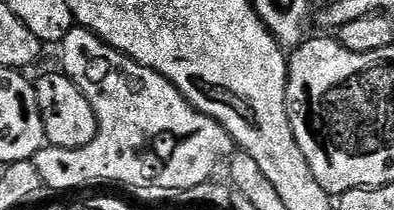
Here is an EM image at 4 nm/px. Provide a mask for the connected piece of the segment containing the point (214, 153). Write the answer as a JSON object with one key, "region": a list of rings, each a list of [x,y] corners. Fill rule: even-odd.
{"region":[[[75,24],[68,32],[68,36],[64,36],[60,50],[62,50],[61,73],[69,76],[80,88],[80,92],[84,92],[84,96],[88,96],[88,104],[92,104],[92,112],[96,112],[98,131],[96,132],[96,140],[92,140],[92,144],[84,144],[84,148],[79,150],[76,148],[56,148],[47,144],[43,150],[36,152],[32,161],[36,164],[36,168],[40,172],[40,180],[47,191],[78,190],[81,186],[94,186],[97,182],[119,182],[122,186],[135,186],[138,190],[178,190],[178,192],[185,192],[188,188],[196,188],[200,184],[211,181],[215,177],[214,169],[221,164],[222,157],[224,157],[224,162],[227,155],[235,149],[234,141],[230,139],[225,128],[216,120],[209,118],[204,112],[197,110],[172,82],[169,82],[164,76],[160,76],[160,72],[148,68],[143,62],[132,60],[127,54],[120,53],[115,46],[108,45],[104,39],[98,38],[92,31]]]}

